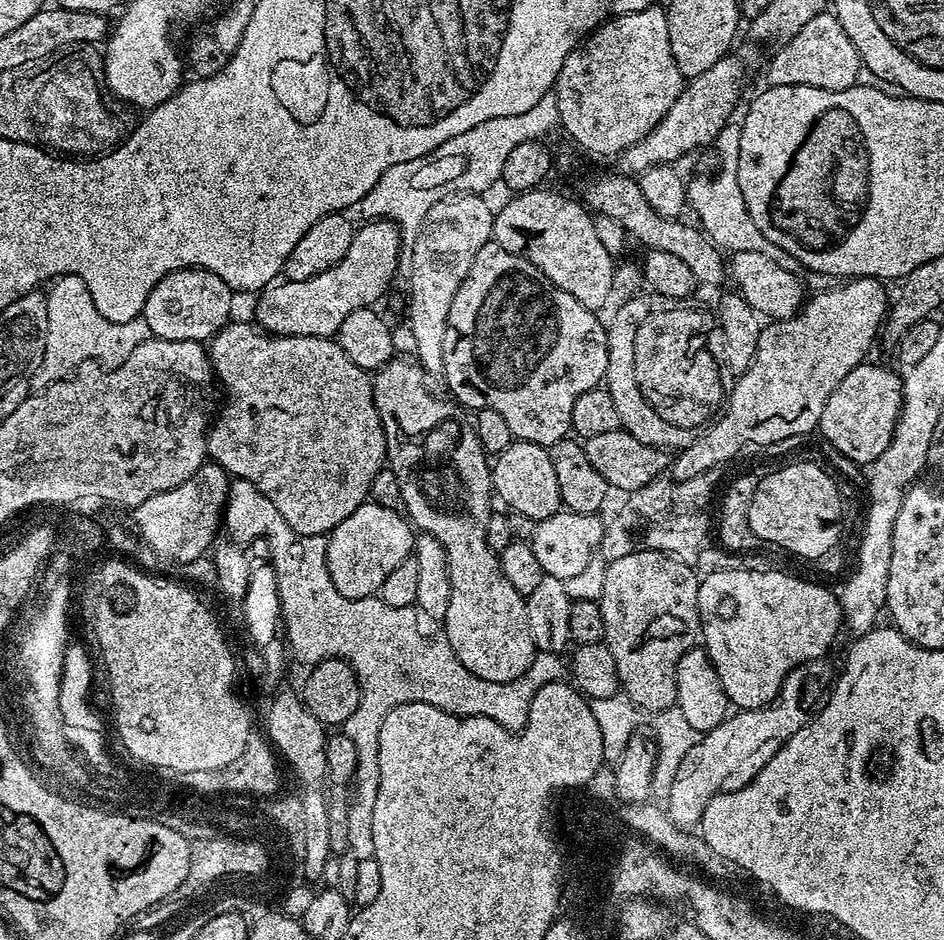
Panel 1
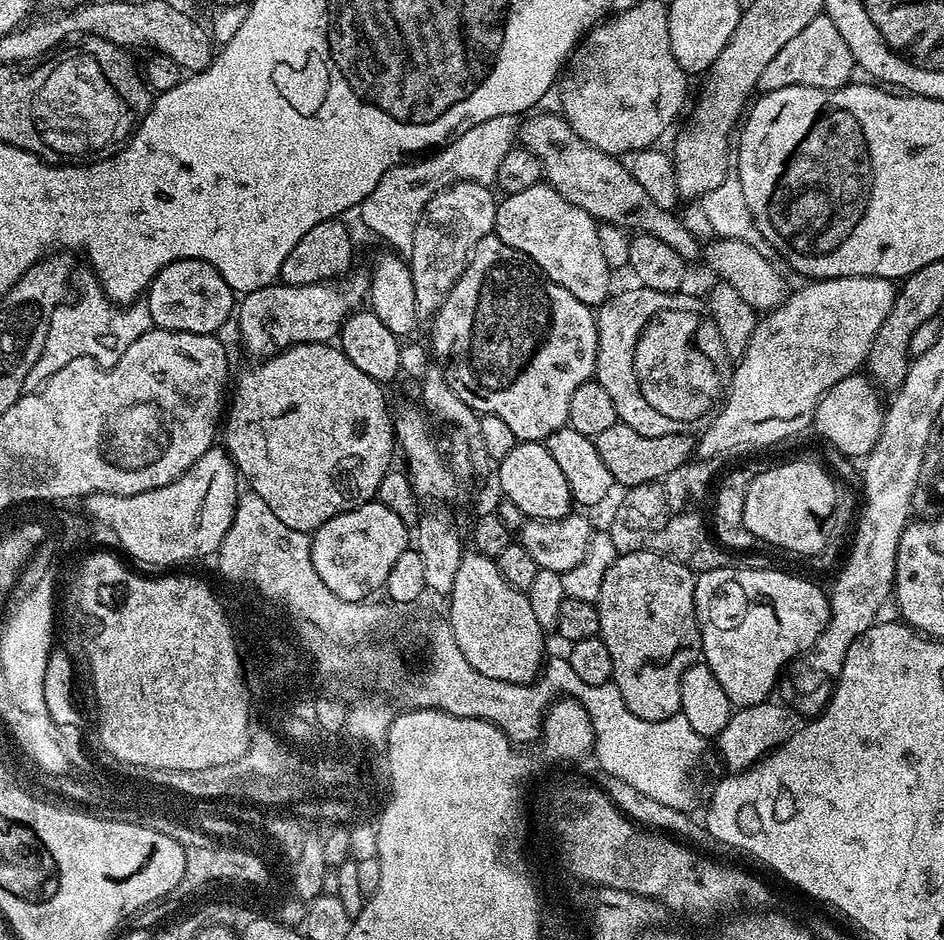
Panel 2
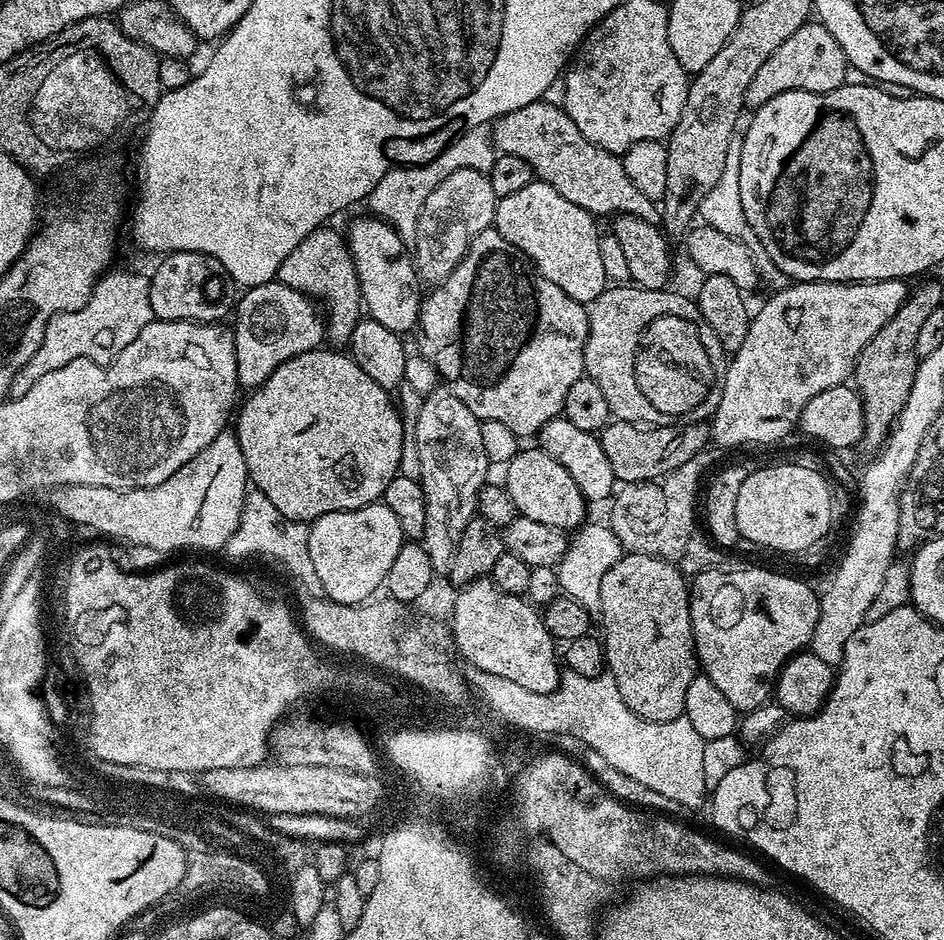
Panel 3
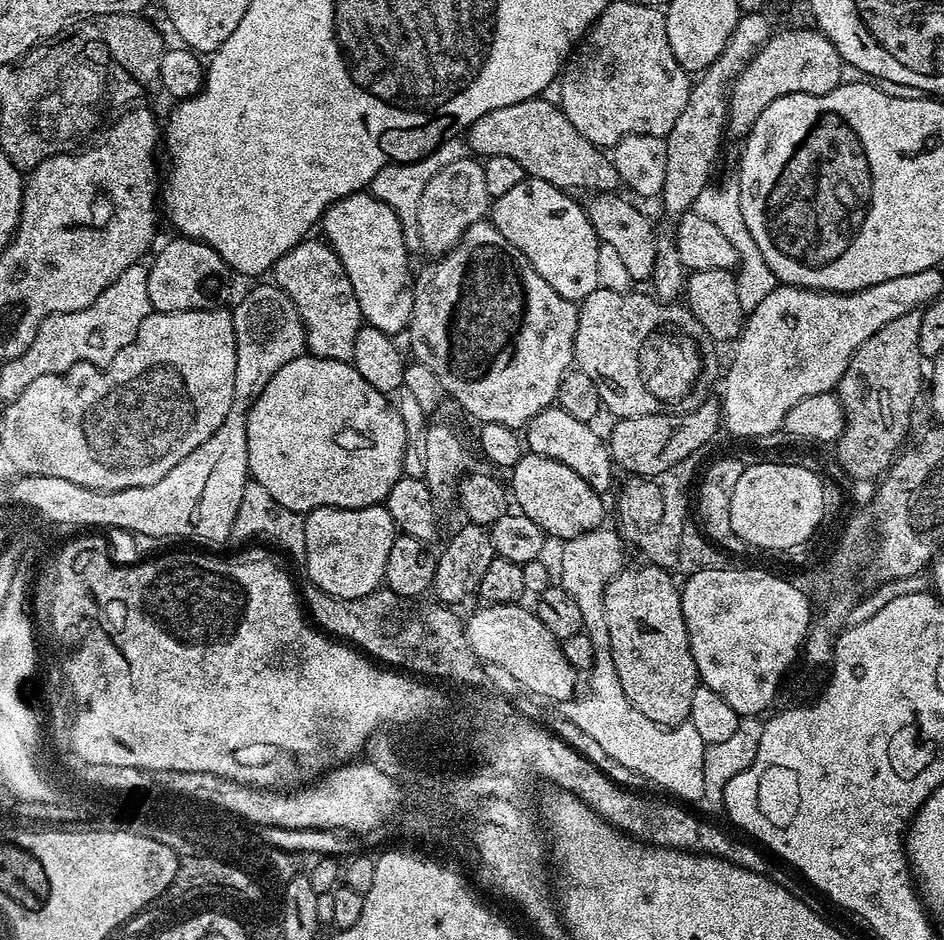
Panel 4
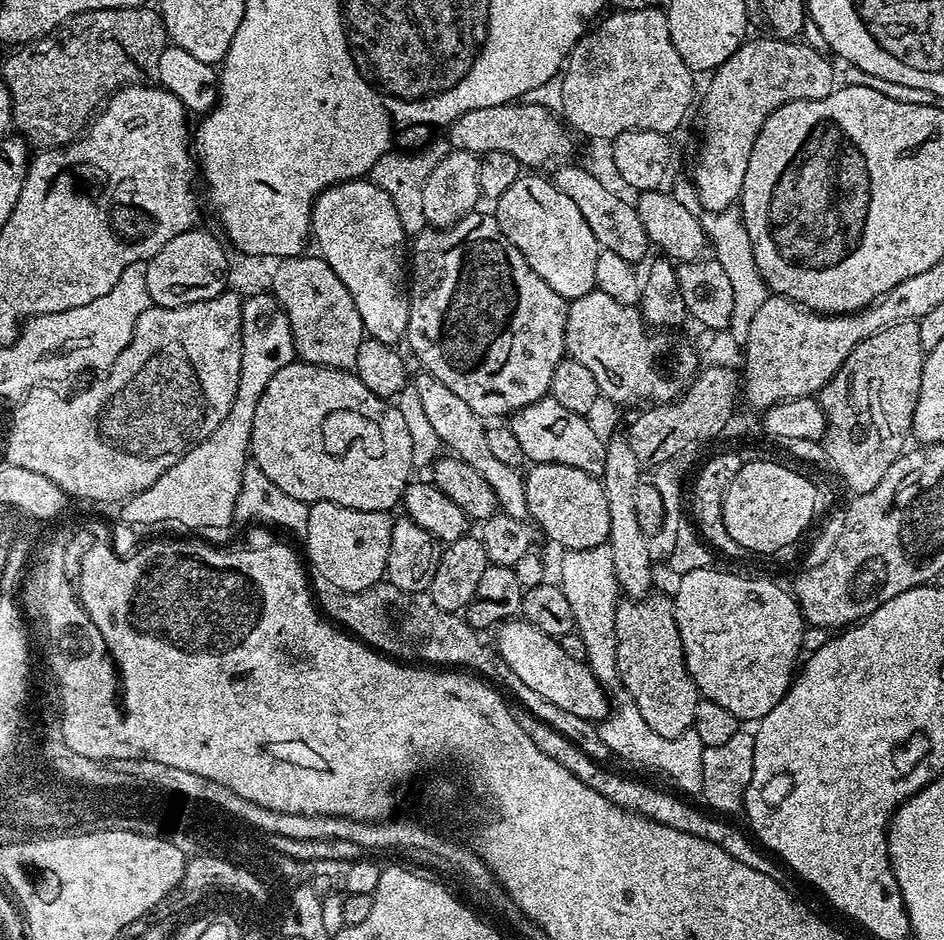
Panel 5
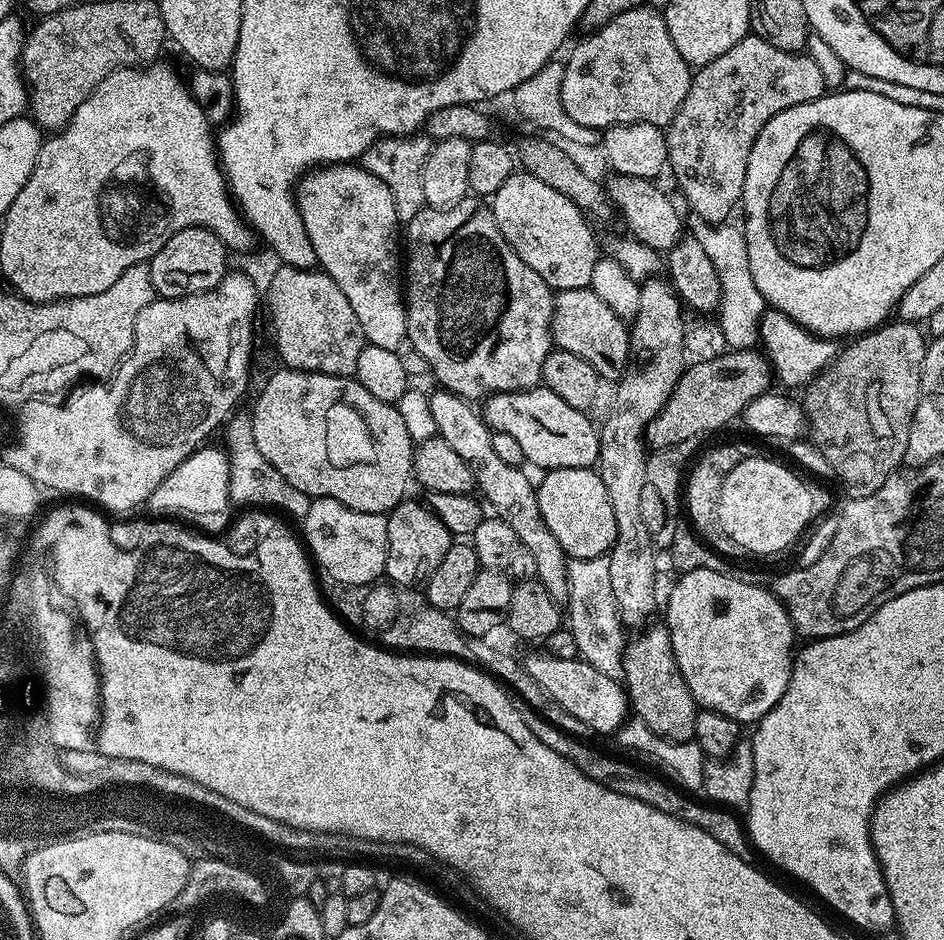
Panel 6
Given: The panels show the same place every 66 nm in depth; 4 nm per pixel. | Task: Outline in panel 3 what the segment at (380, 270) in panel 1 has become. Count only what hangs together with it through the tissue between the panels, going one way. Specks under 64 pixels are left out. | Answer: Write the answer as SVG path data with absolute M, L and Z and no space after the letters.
M279 279L247 289L237 299L234 309L235 316L236 328L231 329L231 334L236 347L236 382L244 390L262 386L262 382L266 382L266 378L270 378L270 374L274 374L274 370L278 370L278 366L282 366L282 362L286 362L298 354L313 352L326 340L326 320L317 301L313 300L311 296L303 296L298 290L280 283Z

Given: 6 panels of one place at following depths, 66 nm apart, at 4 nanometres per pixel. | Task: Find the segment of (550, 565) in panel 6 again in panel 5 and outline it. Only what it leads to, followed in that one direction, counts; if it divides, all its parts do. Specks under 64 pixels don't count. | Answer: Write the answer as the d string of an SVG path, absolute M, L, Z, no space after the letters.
M425 372L418 373L413 377L412 384L418 390L421 405L431 427L438 436L441 445L444 445L453 455L466 462L482 474L482 478L489 482L490 488L494 490L497 507L510 518L518 518L527 521L529 519L529 507L526 503L526 490L524 476L517 468L503 465L501 461L489 449L486 439L487 425L480 417L471 410L470 406L452 390L447 389L442 382Z

